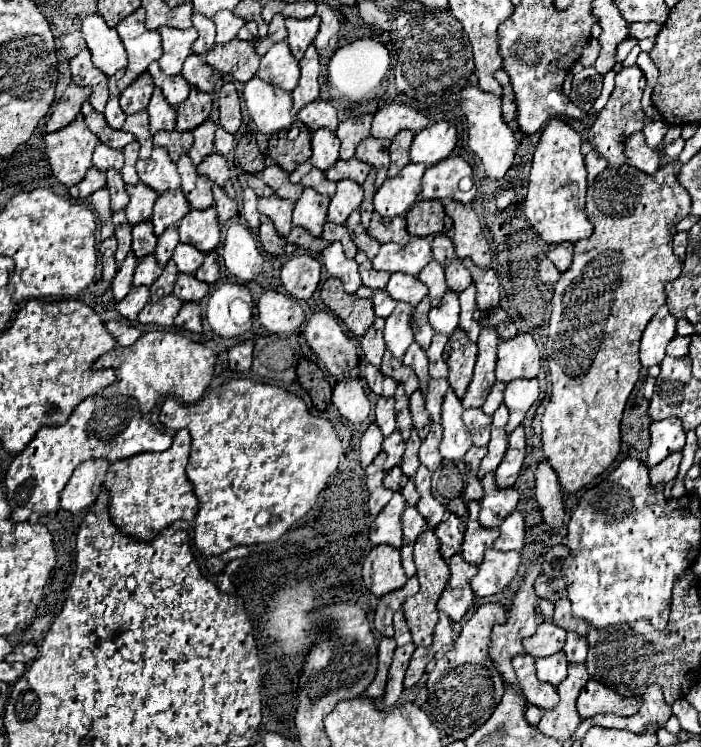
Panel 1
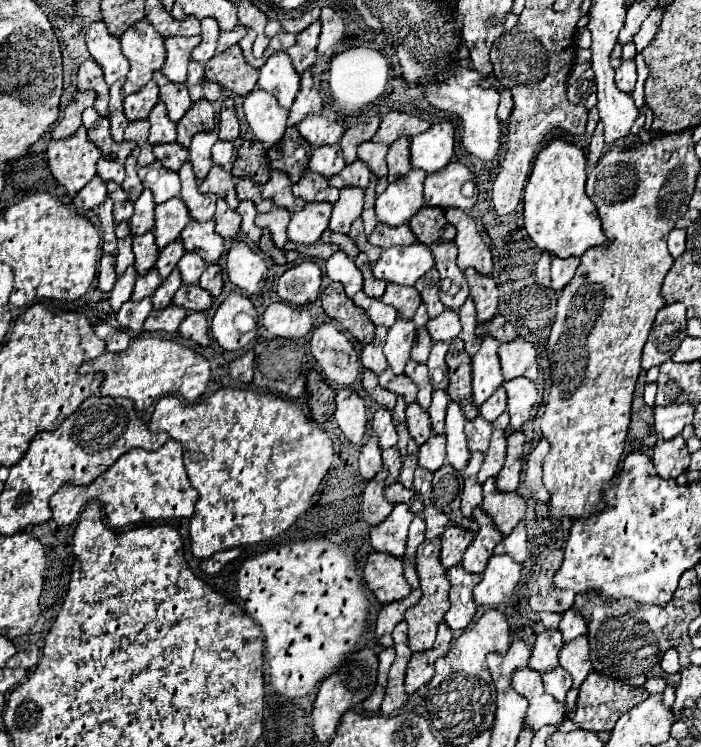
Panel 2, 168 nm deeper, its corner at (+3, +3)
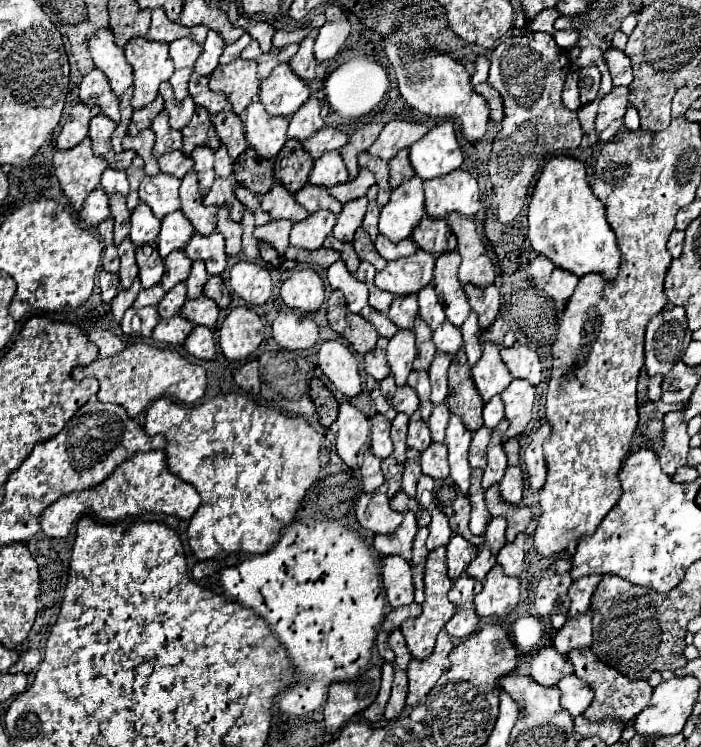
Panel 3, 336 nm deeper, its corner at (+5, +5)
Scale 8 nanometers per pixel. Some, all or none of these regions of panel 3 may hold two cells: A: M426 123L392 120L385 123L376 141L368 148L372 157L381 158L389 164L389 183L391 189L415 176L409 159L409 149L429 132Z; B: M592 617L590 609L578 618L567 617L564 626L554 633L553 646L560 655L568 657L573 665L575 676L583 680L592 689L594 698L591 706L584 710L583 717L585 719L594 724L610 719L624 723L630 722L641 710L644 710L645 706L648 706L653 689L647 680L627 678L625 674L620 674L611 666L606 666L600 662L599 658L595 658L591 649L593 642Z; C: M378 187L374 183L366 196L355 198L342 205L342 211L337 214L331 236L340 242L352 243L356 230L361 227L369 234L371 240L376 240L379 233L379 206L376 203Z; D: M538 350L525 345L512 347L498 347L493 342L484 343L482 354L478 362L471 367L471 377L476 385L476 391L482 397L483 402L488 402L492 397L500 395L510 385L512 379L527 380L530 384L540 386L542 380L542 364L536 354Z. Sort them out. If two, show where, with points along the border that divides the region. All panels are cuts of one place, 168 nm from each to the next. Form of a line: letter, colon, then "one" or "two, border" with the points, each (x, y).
A: two, border (408, 149), (402, 148), (388, 161)
B: two, border (590, 648), (573, 648), (567, 656)
C: two, border (366, 196), (368, 203), (361, 226)
D: two, border (500, 347), (498, 351), (499, 356), (512, 378)

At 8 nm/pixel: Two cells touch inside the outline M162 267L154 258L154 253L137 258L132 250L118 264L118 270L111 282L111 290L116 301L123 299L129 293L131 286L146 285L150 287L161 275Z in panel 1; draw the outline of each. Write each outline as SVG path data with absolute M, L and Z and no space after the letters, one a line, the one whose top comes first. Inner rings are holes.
M129 250L125 259L122 260L121 264L118 264L118 270L111 282L111 290L116 301L120 301L129 293L133 274L135 273L135 266L137 266L137 259L133 251Z
M154 253L138 258L135 273L133 274L132 286L146 285L150 287L158 276L161 275L161 272L162 267L159 266L156 258L154 258Z

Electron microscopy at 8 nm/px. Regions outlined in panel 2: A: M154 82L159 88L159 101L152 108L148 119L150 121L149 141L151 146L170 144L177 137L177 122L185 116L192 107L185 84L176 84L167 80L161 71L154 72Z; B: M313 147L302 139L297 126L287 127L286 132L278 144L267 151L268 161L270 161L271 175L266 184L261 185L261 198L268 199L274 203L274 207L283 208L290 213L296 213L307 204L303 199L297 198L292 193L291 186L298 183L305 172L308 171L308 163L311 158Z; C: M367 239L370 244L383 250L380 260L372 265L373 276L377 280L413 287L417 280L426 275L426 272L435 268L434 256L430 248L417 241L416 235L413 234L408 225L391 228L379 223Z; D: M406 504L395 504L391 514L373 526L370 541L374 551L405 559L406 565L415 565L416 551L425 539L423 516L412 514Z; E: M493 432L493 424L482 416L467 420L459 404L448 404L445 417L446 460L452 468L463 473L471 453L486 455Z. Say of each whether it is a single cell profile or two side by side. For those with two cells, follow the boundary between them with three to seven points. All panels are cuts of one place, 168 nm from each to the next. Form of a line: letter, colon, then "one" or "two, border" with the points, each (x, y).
A: two, border (159, 99), (162, 100), (167, 115), (176, 123)
B: two, border (271, 171), (274, 169), (282, 171), (293, 183)
C: two, border (416, 242), (405, 246), (391, 246), (383, 250)
D: two, border (414, 514), (409, 523), (403, 557)
E: two, border (467, 420), (464, 423), (464, 432), (467, 448), (470, 453)

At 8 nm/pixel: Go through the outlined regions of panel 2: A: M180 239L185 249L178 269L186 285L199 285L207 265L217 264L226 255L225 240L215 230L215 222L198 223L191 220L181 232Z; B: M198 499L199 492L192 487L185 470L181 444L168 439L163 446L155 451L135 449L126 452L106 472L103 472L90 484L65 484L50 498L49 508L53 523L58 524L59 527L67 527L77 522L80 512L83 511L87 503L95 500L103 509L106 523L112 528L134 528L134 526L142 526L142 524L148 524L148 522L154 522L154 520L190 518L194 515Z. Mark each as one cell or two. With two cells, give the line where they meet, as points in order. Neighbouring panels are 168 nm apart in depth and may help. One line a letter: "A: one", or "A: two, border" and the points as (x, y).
A: two, border (185, 251), (194, 251), (207, 264)
B: one

